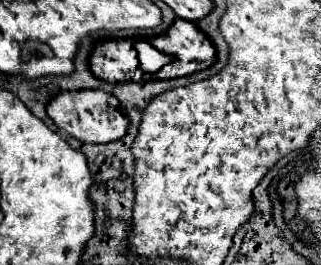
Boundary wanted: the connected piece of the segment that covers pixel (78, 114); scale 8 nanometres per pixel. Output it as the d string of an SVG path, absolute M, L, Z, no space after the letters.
M104 90L62 92L48 104L46 112L60 130L66 130L70 136L88 144L114 142L128 132L128 116L124 114L124 108L114 94L108 94Z

